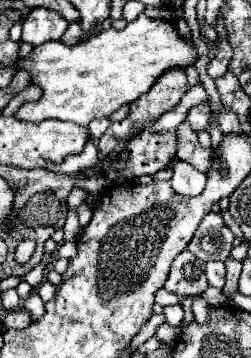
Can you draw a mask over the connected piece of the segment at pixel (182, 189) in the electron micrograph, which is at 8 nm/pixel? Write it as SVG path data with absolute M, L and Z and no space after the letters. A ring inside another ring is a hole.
M173 160L171 164L173 168L173 176L171 176L171 186L177 194L183 196L197 196L207 182L207 176L199 170L195 170L191 164L183 162L183 160Z

